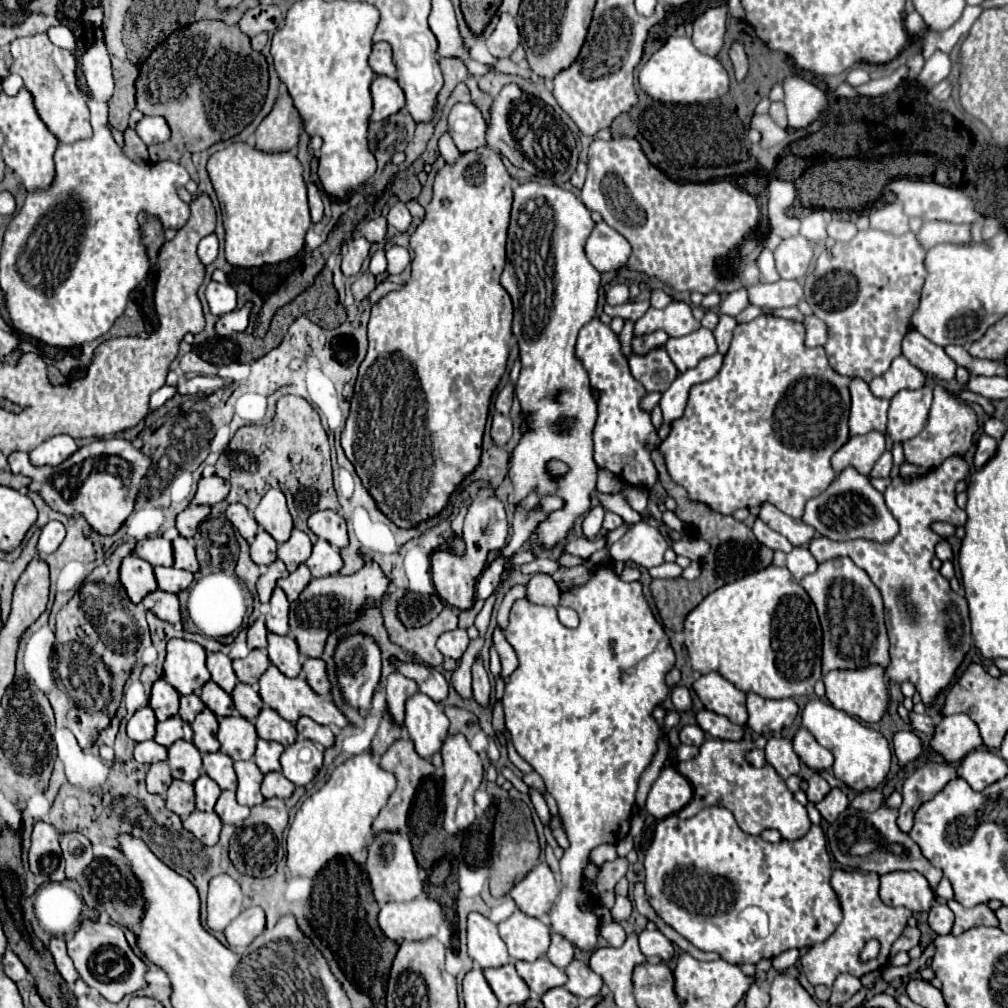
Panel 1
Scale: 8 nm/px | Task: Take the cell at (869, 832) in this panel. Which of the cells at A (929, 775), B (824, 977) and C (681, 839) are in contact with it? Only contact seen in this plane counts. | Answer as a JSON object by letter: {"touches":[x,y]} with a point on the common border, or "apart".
{"A":{"touches":[897,824]},"B":{"touches":[859,869]},"C":{"touches":[826,842]}}

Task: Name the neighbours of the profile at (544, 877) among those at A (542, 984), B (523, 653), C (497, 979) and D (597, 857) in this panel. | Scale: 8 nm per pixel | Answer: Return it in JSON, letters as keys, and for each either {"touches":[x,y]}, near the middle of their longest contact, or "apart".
{"A":"apart","B":{"touches":[557,896]},"C":"apart","D":"apart"}

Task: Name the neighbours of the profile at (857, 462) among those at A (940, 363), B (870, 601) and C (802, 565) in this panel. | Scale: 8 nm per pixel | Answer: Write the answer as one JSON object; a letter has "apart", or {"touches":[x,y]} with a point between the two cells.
{"A":"apart","B":"apart","C":"apart"}

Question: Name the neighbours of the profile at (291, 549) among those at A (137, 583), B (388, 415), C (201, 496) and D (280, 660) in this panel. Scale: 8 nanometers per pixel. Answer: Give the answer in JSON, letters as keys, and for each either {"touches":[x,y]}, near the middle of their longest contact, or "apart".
{"A":"apart","B":"apart","C":"apart","D":"apart"}

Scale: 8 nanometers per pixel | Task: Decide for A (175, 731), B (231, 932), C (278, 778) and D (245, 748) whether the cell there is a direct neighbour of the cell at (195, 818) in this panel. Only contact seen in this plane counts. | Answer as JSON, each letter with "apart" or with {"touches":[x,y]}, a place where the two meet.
{"A":"apart","B":"apart","C":"apart","D":"apart"}

